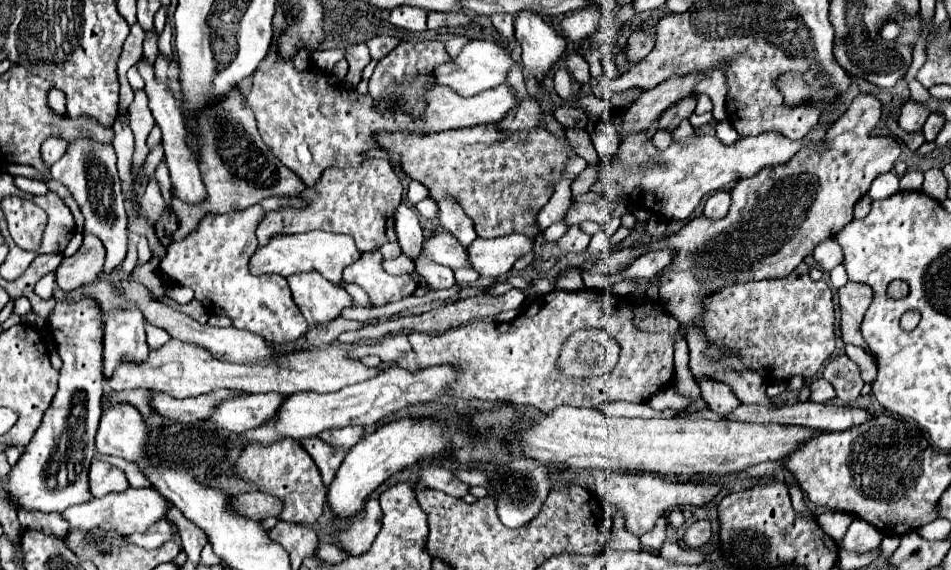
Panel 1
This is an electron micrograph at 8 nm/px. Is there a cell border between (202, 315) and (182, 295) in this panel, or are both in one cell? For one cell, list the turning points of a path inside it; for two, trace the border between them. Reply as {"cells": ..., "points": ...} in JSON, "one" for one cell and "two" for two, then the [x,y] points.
{"cells":"two","points":[[171,301],[177,302],[179,305],[186,305],[191,303],[191,301],[194,298]]}

